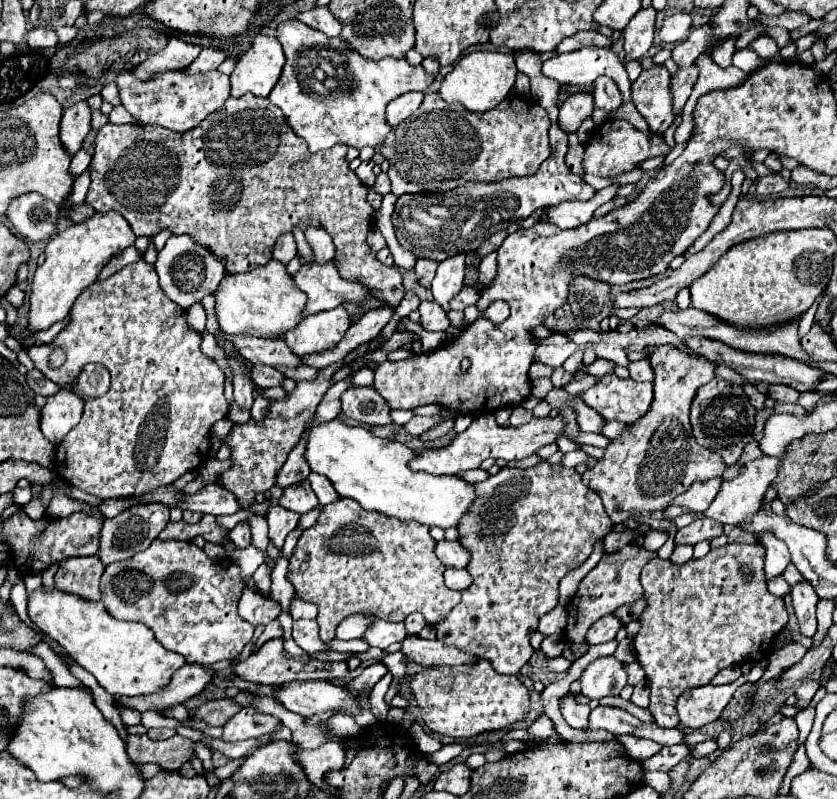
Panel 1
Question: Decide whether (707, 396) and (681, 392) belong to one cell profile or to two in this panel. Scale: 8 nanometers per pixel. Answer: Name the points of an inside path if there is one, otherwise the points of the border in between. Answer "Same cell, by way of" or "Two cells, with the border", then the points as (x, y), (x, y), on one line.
Two cells, with the border (717, 378), (712, 379), (712, 381), (698, 389), (691, 404), (689, 416), (692, 435), (694, 435), (696, 441), (700, 445), (714, 451)

